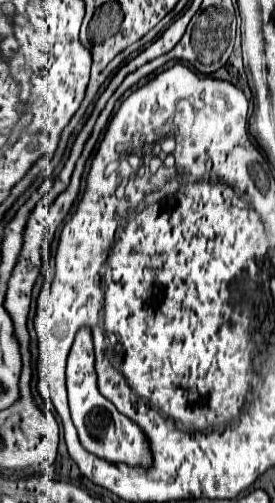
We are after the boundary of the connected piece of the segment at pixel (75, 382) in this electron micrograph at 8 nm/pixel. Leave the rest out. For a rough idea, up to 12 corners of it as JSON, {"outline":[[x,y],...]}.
{"outline":[[75,335],[67,391],[81,445],[151,467],[145,431],[97,387],[93,335]]}

